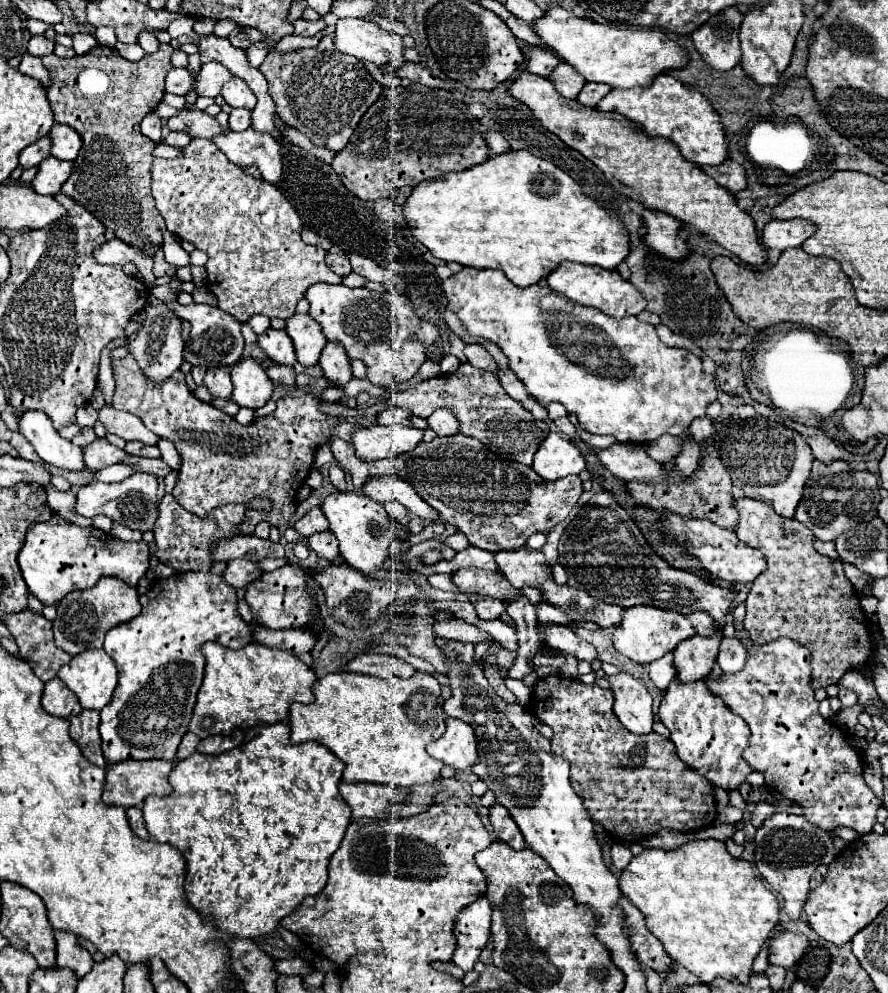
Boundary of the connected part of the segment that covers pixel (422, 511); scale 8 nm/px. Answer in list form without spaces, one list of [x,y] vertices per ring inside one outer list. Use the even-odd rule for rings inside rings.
[[[373,479],[373,483],[365,485],[365,495],[375,499],[377,503],[387,503],[387,501],[399,501],[403,503],[411,513],[423,519],[439,521],[437,509],[427,505],[415,491],[405,483],[405,479]]]

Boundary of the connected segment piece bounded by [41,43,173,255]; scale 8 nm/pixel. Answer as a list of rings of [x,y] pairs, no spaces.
[[[161,43],[155,53],[145,55],[139,61],[127,61],[115,49],[103,45],[71,59],[61,59],[51,53],[41,57],[53,79],[47,87],[47,97],[55,121],[67,123],[83,139],[83,149],[73,161],[73,175],[61,193],[81,203],[105,227],[111,227],[117,239],[149,255],[155,255],[155,251],[161,249],[159,245],[163,243],[167,227],[149,191],[155,143],[135,131],[135,123],[149,115],[163,99],[171,53],[173,47]]]

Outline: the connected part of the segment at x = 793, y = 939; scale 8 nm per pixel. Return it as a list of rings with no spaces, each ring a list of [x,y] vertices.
[[[783,931],[771,941],[769,963],[785,967],[785,969],[793,969],[793,965],[799,963],[807,947],[809,947],[809,939],[803,933]]]

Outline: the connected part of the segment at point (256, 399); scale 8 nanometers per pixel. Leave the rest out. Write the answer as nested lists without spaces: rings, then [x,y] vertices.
[[[243,357],[231,367],[231,381],[233,381],[231,399],[241,407],[259,409],[273,393],[273,385],[265,369],[253,357]]]

